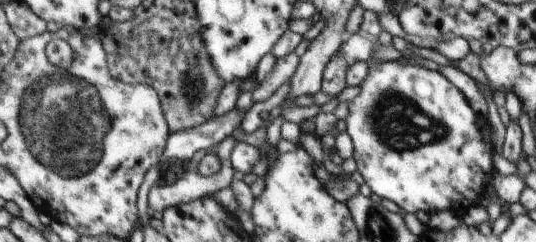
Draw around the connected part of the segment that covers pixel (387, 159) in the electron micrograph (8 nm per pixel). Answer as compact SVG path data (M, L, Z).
M369 60L367 64L367 77L360 83L361 90L359 90L359 94L351 102L348 102L349 114L345 118L345 124L347 125L345 133L353 142L354 154L352 158L356 161L359 174L365 179L365 183L371 191L379 198L394 202L406 213L417 213L419 210L423 210L423 212L433 214L448 210L462 216L483 196L485 186L491 182L491 174L493 174L493 162L491 162L491 158L493 158L493 146L491 146L492 128L488 128L489 132L487 132L487 129L483 130L482 120L479 120L477 114L471 110L471 106L465 100L465 96L438 71L433 72L433 70L427 70L427 68L415 64L399 64L398 61L375 64L375 62Z

